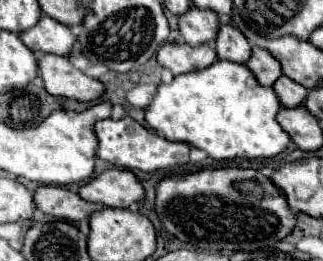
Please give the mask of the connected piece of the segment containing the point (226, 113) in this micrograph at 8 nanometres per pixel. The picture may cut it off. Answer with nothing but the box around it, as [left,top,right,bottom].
[145,60,291,160]

